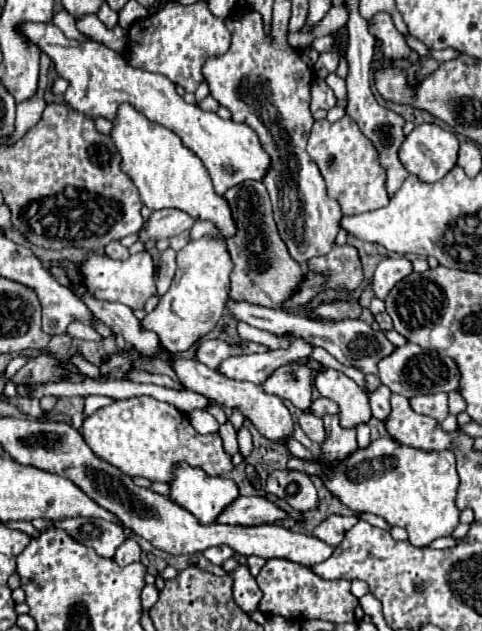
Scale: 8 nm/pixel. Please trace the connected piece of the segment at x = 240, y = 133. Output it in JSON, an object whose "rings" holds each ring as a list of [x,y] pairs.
{"rings":[[[28,22],[22,26],[22,32],[56,62],[56,70],[60,78],[66,78],[70,82],[64,98],[66,104],[70,104],[74,110],[84,112],[88,118],[104,116],[108,120],[114,120],[114,114],[122,102],[132,104],[150,122],[160,124],[182,138],[184,146],[188,146],[204,162],[212,178],[214,190],[220,196],[228,188],[242,184],[244,180],[260,182],[266,176],[270,168],[270,156],[262,148],[258,134],[248,124],[222,120],[214,112],[204,112],[196,104],[184,102],[184,98],[176,94],[174,84],[166,76],[132,68],[122,54],[116,54],[104,44],[92,40],[88,42],[70,40],[54,24]]]}

